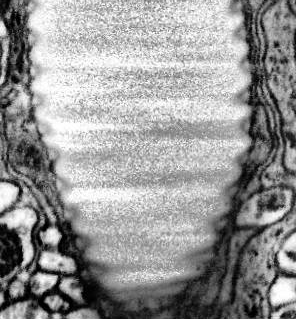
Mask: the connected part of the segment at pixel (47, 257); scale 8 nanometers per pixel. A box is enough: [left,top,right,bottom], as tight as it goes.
[38,249,78,275]

